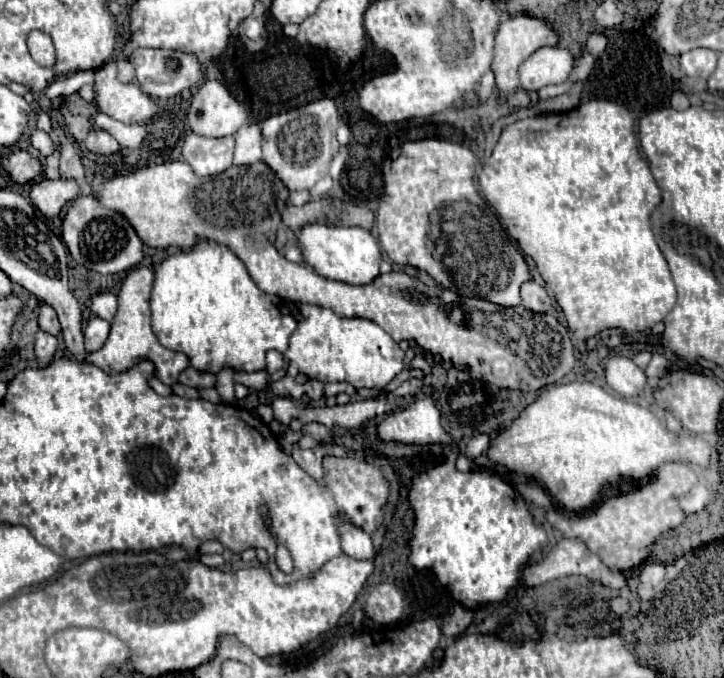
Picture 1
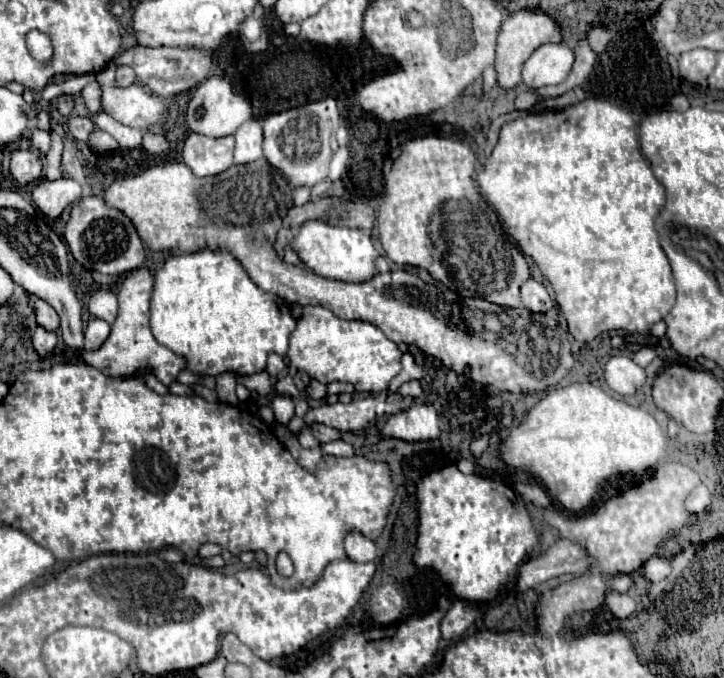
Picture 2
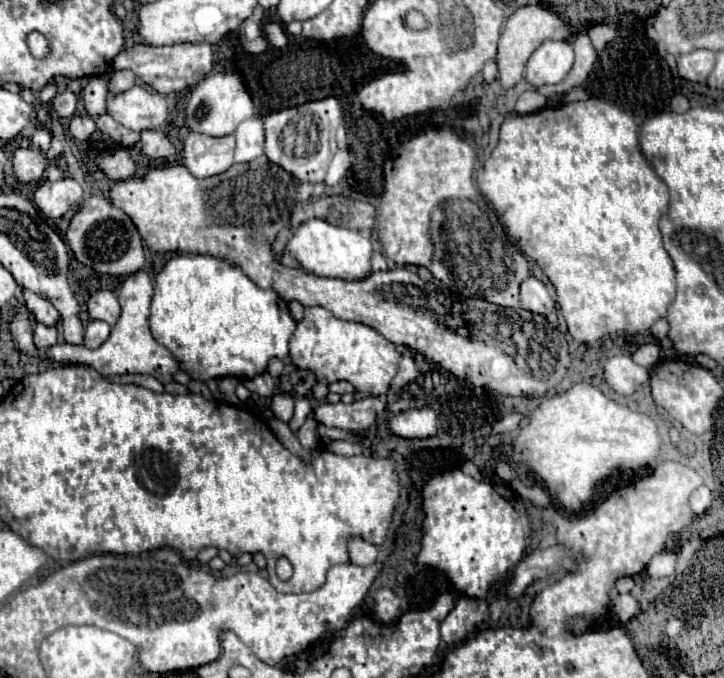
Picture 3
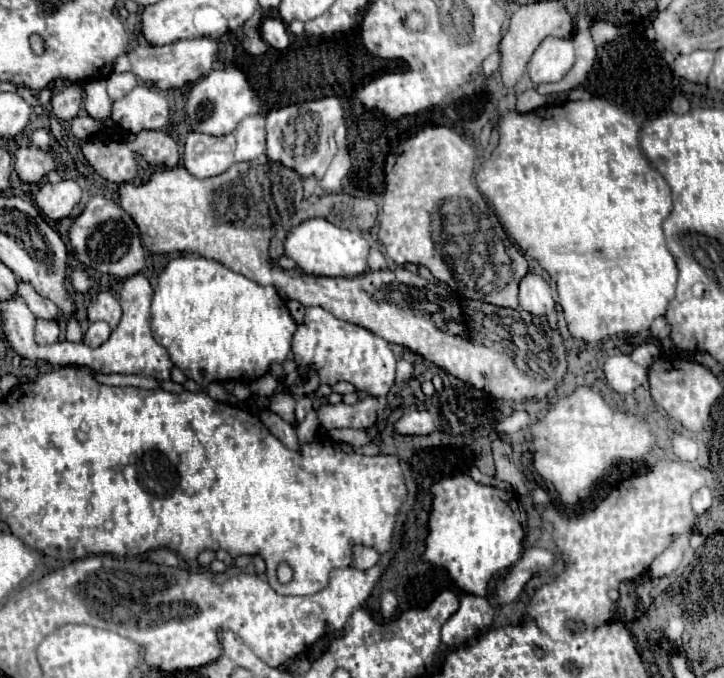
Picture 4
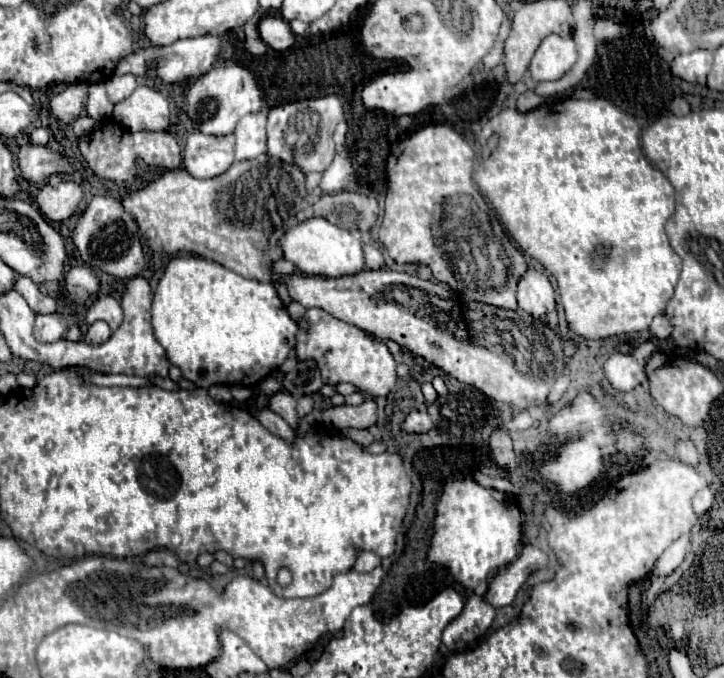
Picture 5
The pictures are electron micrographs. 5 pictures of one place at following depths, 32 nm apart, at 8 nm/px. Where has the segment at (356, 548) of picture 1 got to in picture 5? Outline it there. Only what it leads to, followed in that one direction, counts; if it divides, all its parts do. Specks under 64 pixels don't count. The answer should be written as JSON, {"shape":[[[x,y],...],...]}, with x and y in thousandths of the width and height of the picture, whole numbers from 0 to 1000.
{"shape":[[[500,814],[492,826],[492,835],[489,841],[492,844],[514,844],[519,835],[525,835],[525,823],[519,817],[511,817],[511,814]]]}

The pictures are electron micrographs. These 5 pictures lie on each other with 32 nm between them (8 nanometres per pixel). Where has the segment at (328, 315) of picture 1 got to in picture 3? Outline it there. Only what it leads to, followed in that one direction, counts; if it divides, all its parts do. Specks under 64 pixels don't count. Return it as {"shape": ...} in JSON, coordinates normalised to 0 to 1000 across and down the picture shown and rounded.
{"shape":[[[442,451],[423,454],[420,472],[401,499],[401,525],[409,543],[434,546],[434,552],[439,552],[439,563],[445,566],[478,560],[494,578],[511,584],[528,584],[536,578],[552,528],[544,507],[528,499],[519,487],[494,475],[470,472]]]}

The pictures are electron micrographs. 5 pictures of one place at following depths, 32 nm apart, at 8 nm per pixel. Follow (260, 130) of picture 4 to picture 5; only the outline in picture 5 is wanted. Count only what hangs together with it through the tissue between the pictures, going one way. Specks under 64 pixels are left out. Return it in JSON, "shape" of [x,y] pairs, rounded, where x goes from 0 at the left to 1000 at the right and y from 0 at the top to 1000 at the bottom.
{"shape":[[[367,162],[337,171],[326,192],[326,236],[351,236],[367,224]]]}

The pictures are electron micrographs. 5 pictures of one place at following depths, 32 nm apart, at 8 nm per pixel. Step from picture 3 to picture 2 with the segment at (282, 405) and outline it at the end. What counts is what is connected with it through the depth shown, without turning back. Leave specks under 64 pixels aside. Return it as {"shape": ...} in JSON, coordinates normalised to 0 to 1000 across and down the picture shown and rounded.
{"shape":[[[381,581],[378,590],[376,590],[376,605],[378,605],[378,614],[381,614],[384,622],[398,625],[401,617],[406,614],[406,587]]]}

